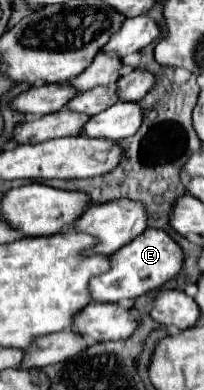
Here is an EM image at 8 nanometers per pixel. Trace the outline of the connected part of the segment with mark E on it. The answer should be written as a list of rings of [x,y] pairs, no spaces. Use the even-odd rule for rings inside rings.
[[[146,229],[142,235],[138,235],[130,243],[126,243],[122,249],[112,253],[108,259],[110,259],[110,269],[106,273],[92,277],[92,281],[88,285],[92,301],[118,303],[124,299],[136,299],[148,291],[160,289],[182,267],[180,247],[162,229]]]

